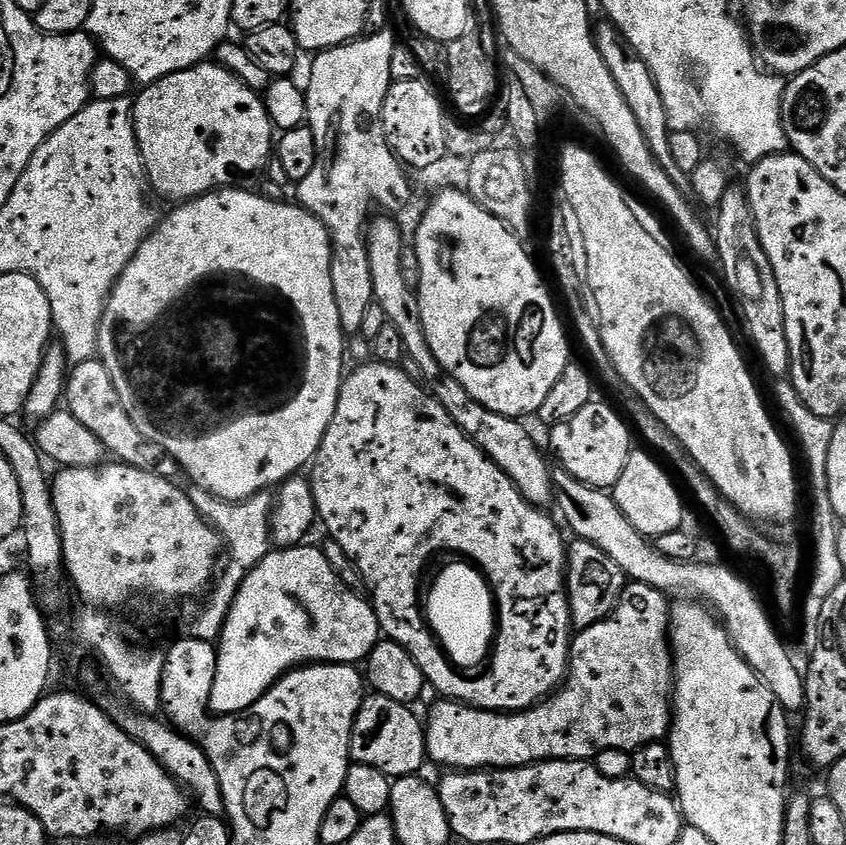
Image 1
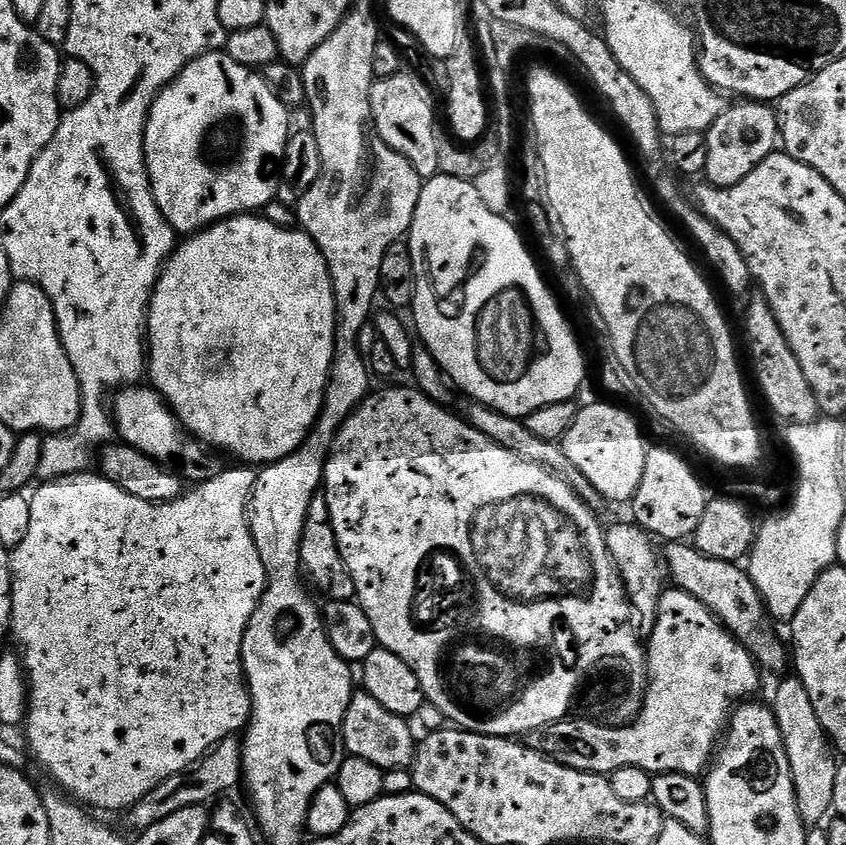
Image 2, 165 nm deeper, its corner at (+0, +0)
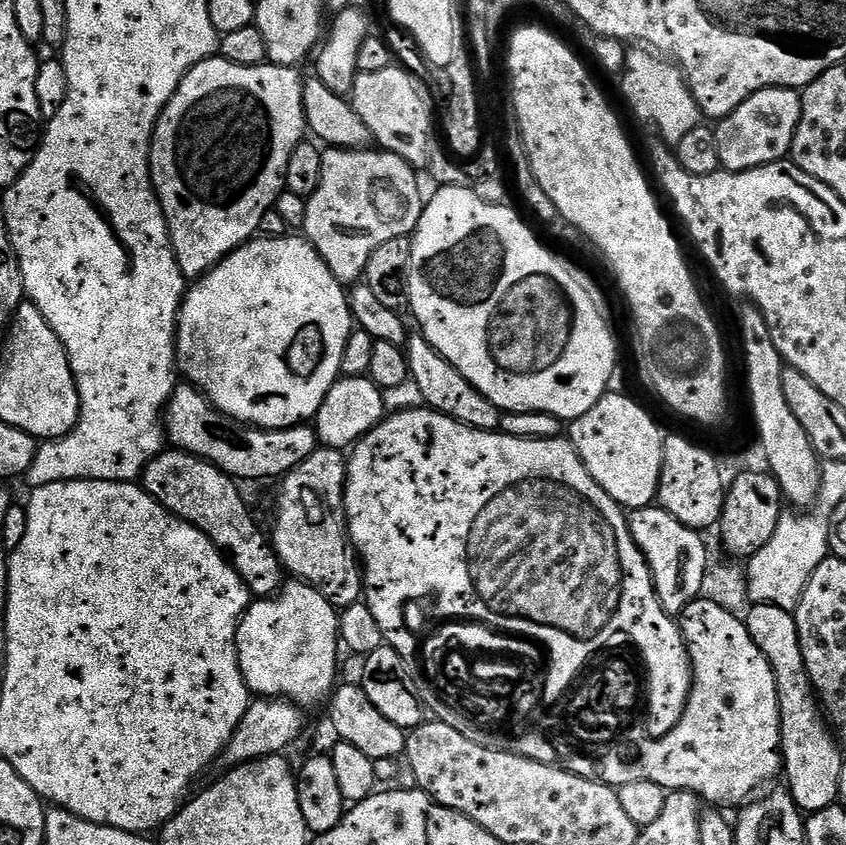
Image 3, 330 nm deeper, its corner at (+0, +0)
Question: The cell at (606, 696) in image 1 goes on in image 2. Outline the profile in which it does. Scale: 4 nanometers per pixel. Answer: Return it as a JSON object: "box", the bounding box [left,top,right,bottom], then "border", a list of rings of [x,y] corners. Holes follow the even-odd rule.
{"box":[526,587,762,777],"border":[[[665,587],[651,624],[652,633],[648,636],[646,653],[648,689],[644,692],[644,705],[640,707],[639,716],[623,728],[605,728],[603,724],[583,718],[565,718],[529,732],[526,737],[529,748],[538,750],[562,766],[601,774],[610,774],[626,766],[638,766],[653,774],[677,772],[699,777],[711,765],[734,709],[741,702],[751,701],[755,697],[752,695],[759,690],[762,669],[739,640],[728,633],[720,619],[705,604],[698,602],[698,598],[686,594],[681,588]]]}

